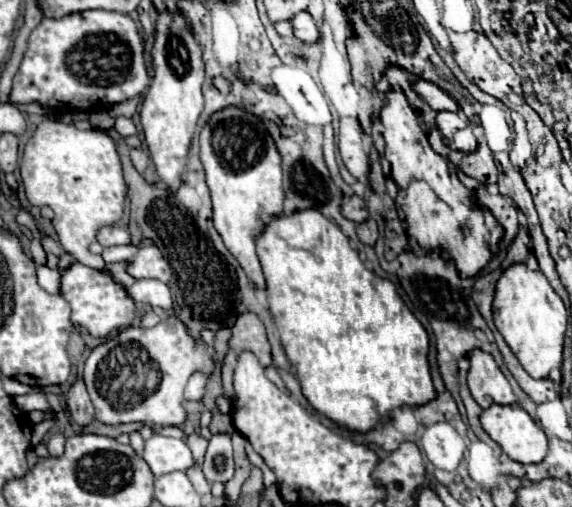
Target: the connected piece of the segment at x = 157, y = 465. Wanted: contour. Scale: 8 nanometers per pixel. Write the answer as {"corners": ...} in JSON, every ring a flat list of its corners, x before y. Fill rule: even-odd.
{"corners":[[154,434,150,440,144,442,142,458,150,466,154,476,162,476,174,470,186,470,194,464,190,448,186,446,184,440,160,434]]}

